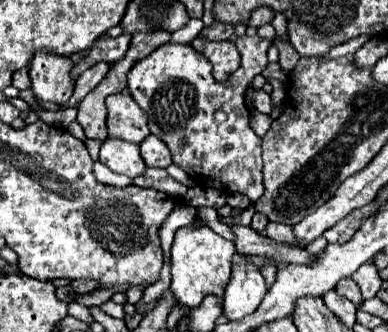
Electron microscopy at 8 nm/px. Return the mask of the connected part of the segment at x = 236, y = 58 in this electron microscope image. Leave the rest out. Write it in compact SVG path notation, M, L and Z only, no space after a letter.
M194 39L190 45L212 63L214 79L218 83L224 83L240 67L240 55L234 41L212 43L204 39Z

